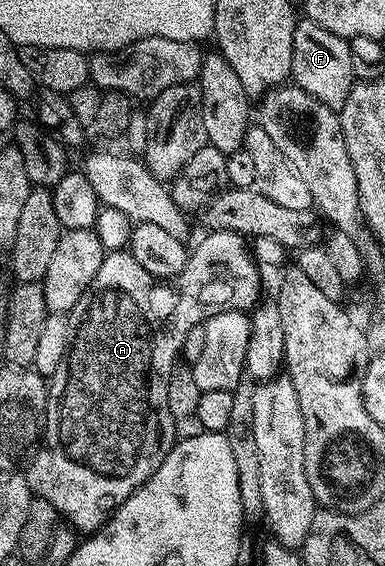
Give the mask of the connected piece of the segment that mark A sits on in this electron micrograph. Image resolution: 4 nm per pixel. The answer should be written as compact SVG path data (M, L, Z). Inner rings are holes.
M229 230L211 231L206 236L199 249L207 253L207 261L195 255L187 259L187 269L191 271L207 265L204 285L199 281L180 280L180 285L174 289L171 286L174 284L149 275L129 251L108 252L85 295L81 295L71 312L66 314L69 336L65 372L50 378L47 387L47 415L41 444L33 453L34 480L43 481L42 497L53 503L56 514L62 520L64 517L67 520L64 522L80 534L90 535L96 529L102 529L121 503L125 503L125 499L161 467L165 455L169 455L175 446L175 418L170 415L166 389L168 376L175 372L183 352L185 335L195 325L204 324L208 317L230 309L251 311L261 300L261 269L252 250L243 246L244 238Z

